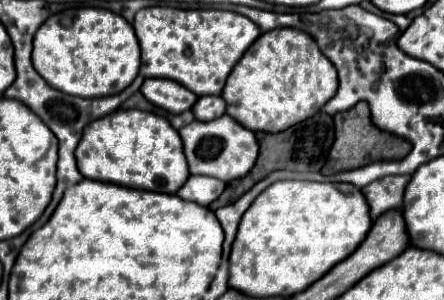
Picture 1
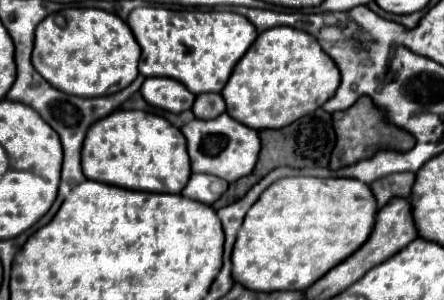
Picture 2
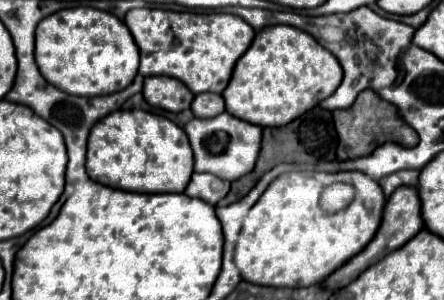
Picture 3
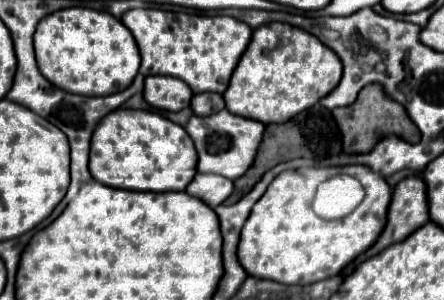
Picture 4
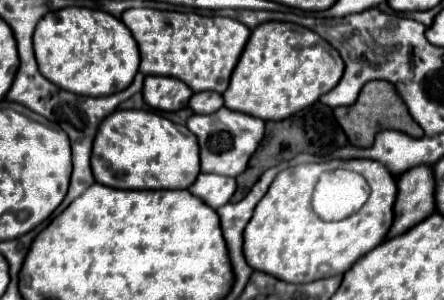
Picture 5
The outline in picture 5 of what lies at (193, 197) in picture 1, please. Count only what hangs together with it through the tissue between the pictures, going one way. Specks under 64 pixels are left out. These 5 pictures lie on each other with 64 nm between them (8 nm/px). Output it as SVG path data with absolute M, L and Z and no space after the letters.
M198 174L196 182L188 190L216 210L232 198L236 190L236 180L216 174Z

